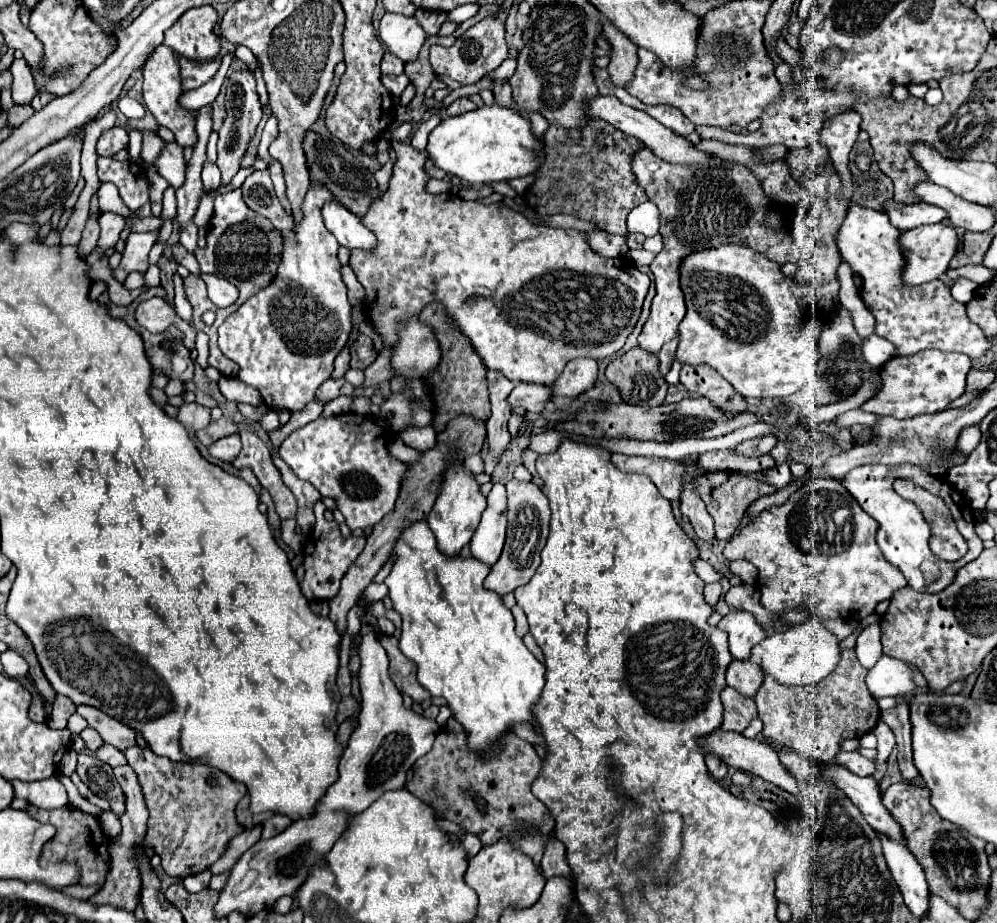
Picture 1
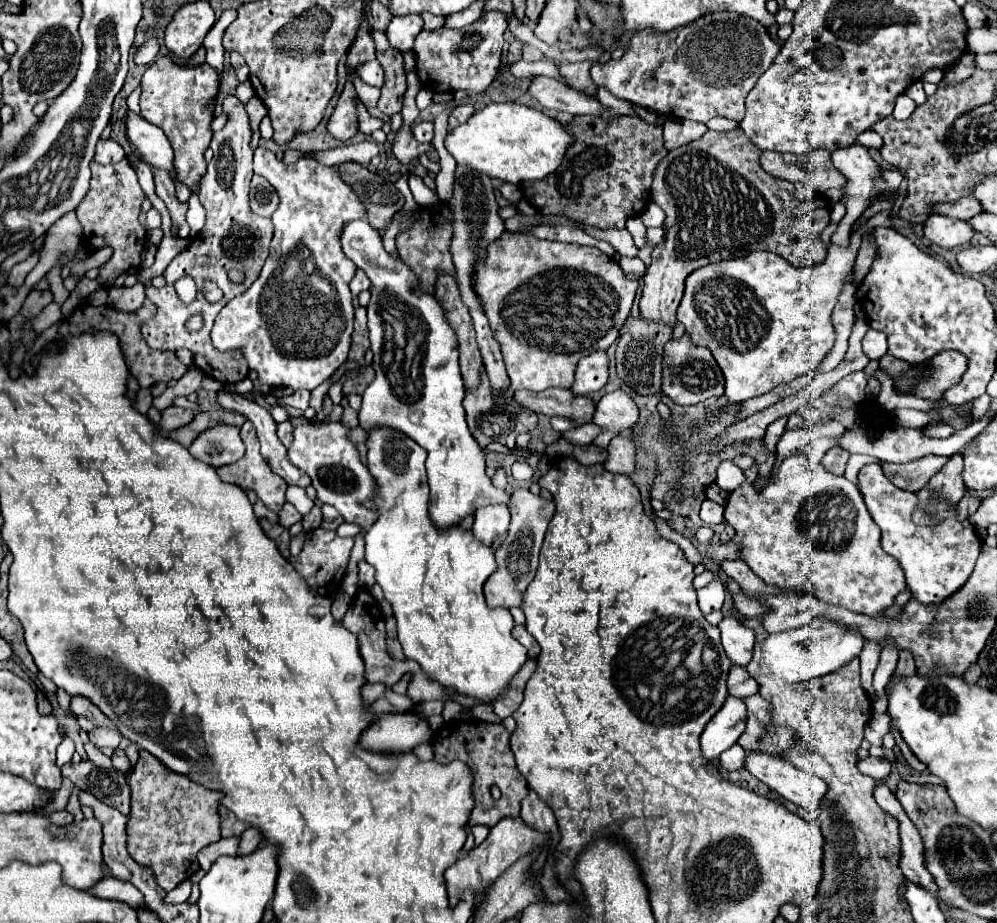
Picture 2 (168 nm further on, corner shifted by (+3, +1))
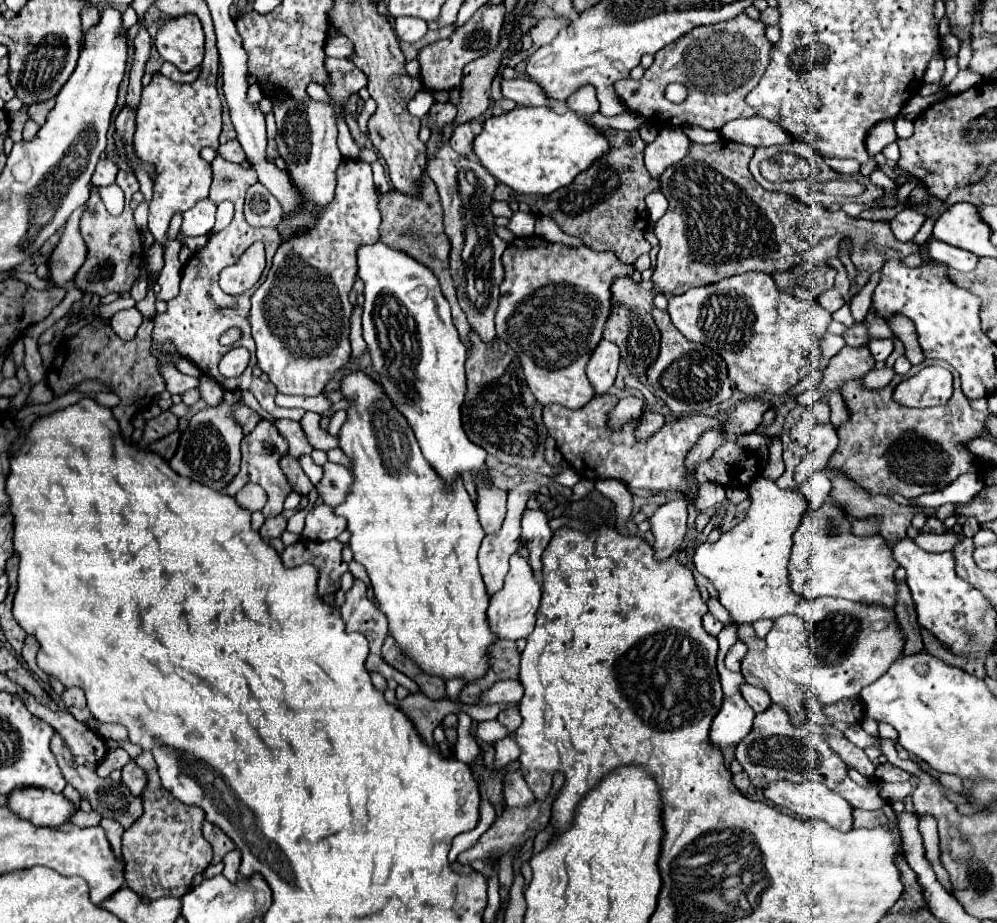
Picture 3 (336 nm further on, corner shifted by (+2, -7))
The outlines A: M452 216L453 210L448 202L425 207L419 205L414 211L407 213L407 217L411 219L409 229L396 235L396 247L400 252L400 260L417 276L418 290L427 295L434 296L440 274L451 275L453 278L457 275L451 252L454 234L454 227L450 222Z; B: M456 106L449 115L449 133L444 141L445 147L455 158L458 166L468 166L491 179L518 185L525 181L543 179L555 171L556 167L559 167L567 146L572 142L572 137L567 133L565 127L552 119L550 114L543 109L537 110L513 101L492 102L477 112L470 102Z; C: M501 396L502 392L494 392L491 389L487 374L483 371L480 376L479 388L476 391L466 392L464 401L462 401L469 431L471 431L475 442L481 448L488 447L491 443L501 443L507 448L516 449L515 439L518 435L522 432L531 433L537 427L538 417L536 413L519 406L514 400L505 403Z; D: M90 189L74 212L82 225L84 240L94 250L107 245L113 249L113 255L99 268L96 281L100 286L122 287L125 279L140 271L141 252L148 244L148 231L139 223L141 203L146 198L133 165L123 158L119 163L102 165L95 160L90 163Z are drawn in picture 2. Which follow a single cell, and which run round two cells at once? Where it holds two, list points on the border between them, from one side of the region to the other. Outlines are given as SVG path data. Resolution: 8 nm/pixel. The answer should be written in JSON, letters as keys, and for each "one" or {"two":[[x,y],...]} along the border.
{"A":"one","B":{"two":[[476,112],[473,112],[462,123],[449,130]]},"C":"one","D":"one"}

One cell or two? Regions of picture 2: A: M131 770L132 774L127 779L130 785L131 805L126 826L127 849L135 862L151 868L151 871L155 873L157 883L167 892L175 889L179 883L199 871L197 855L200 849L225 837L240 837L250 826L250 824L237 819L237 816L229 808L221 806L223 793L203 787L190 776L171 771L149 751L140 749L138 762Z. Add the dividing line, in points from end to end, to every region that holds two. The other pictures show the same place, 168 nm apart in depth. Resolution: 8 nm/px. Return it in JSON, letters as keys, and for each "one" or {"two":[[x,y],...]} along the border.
{"A":{"two":[[220,805],[218,813],[222,837]]}}

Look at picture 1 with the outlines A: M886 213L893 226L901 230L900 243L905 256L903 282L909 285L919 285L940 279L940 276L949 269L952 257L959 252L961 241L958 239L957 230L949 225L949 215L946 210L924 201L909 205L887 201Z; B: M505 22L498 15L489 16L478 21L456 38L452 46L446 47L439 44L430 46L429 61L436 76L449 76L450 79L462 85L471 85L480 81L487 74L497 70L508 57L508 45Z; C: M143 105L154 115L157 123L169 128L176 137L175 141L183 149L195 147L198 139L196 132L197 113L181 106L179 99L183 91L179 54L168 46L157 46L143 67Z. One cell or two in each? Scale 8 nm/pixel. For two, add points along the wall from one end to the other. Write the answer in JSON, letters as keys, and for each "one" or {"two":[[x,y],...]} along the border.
{"A":{"two":[[948,223],[933,222],[901,231]]},"B":"one","C":"one"}

